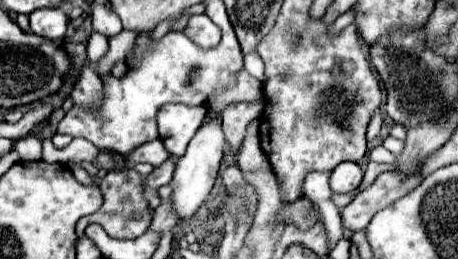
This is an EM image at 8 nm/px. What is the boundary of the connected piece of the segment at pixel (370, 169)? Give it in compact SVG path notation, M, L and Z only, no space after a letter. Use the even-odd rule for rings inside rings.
M370 161L364 172L363 181L358 188L358 192L361 192L369 187L369 185L371 185L378 175L381 175L381 173L392 171L395 168L396 166L394 164L376 163L374 161Z

